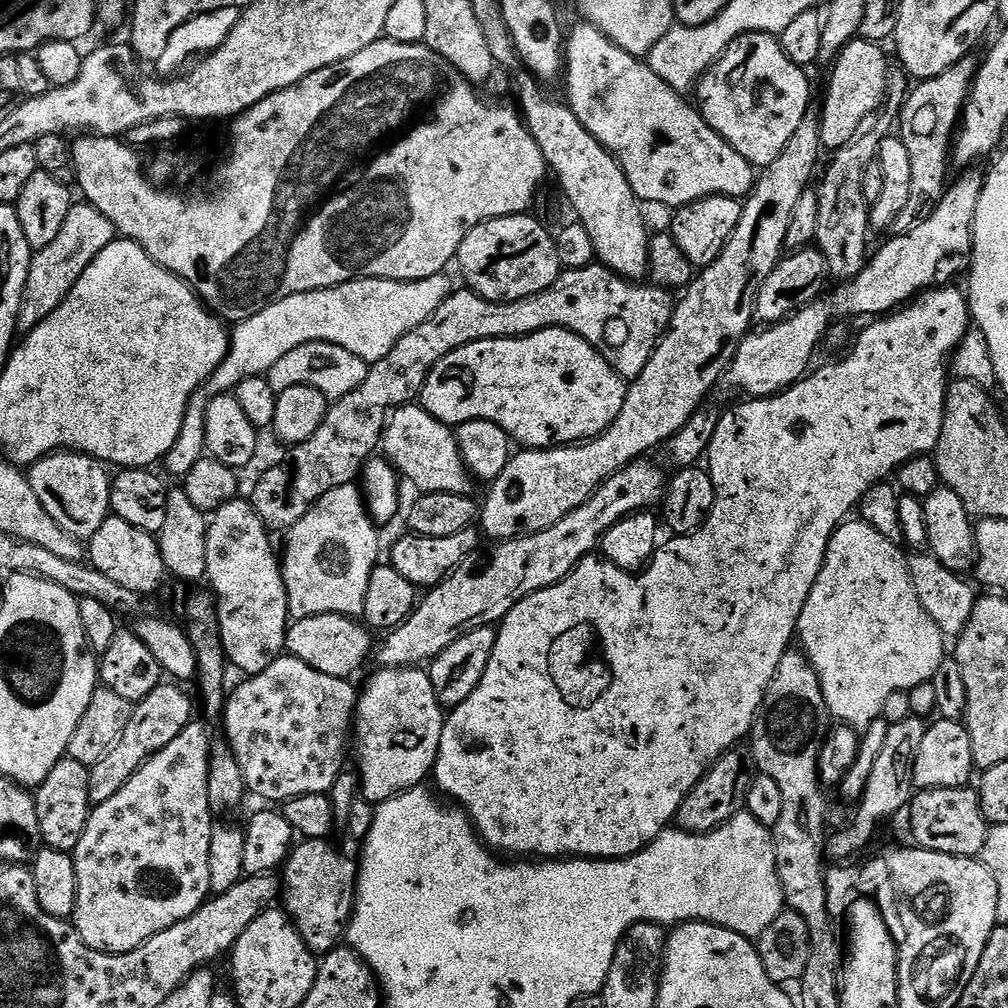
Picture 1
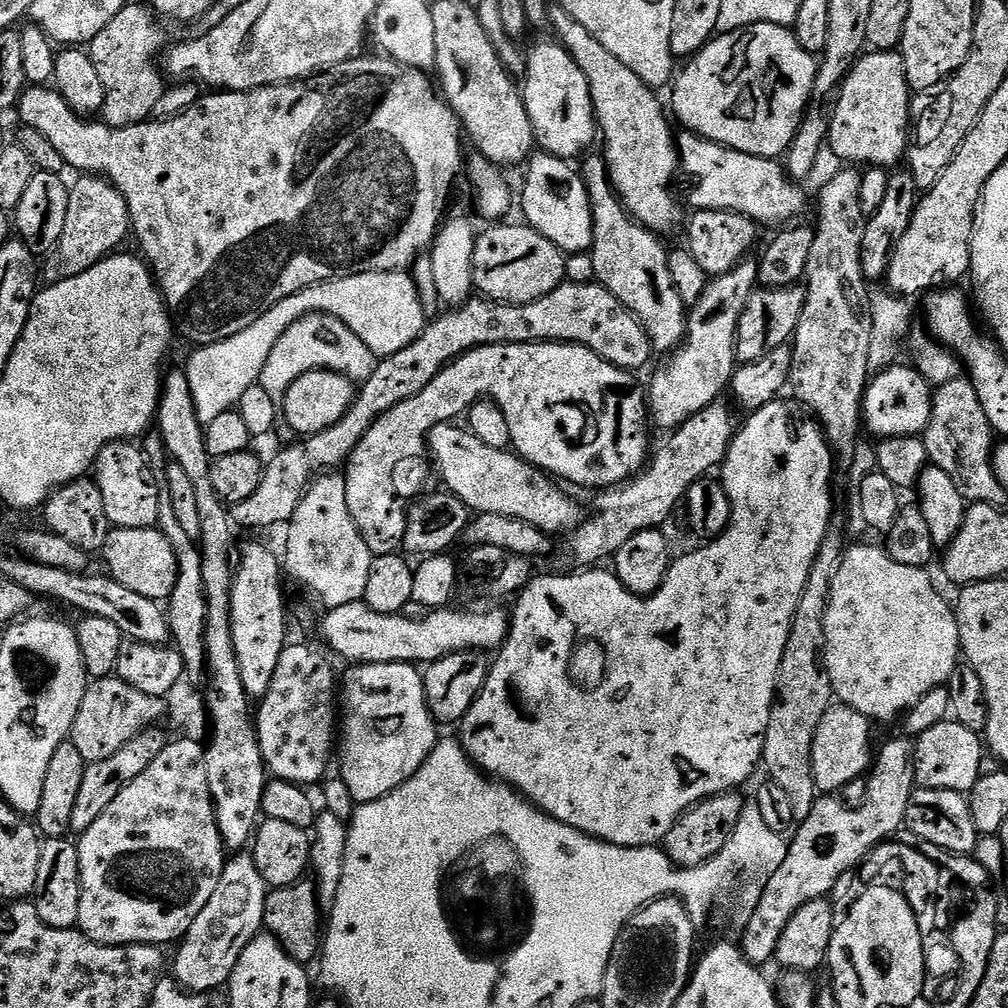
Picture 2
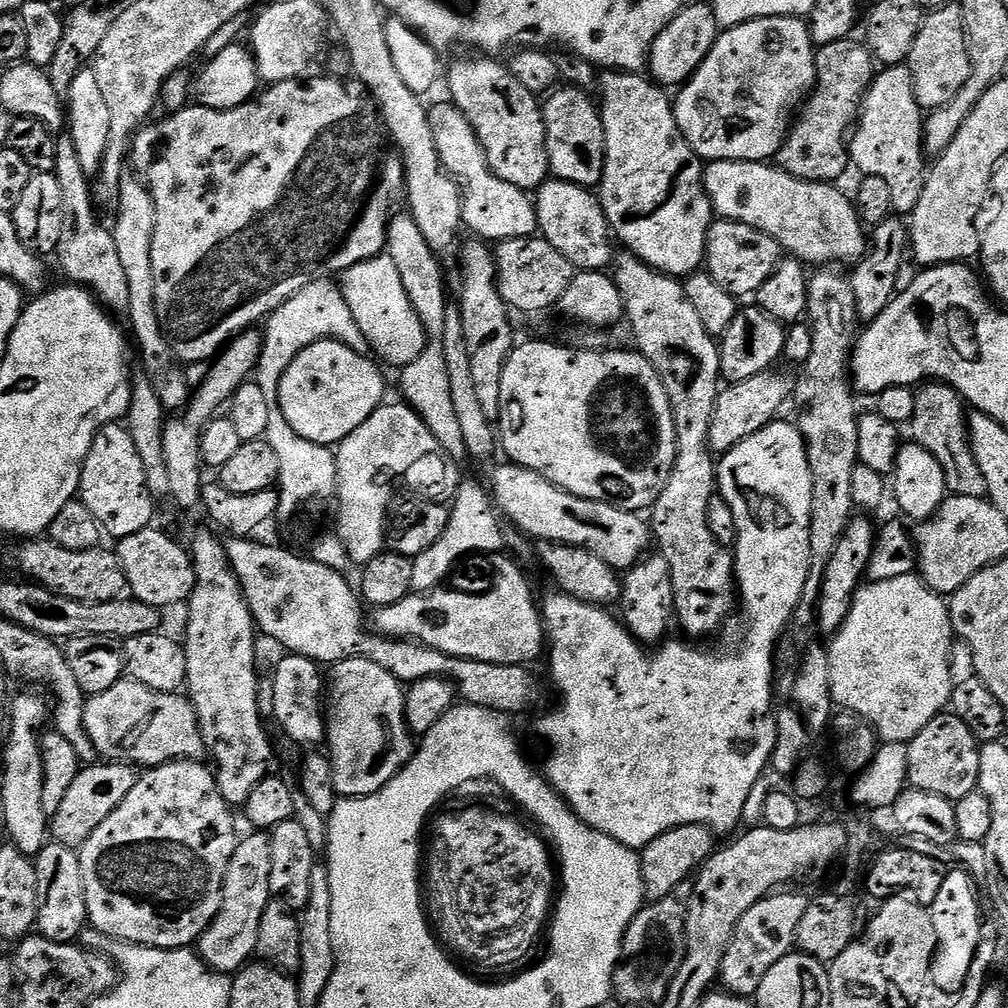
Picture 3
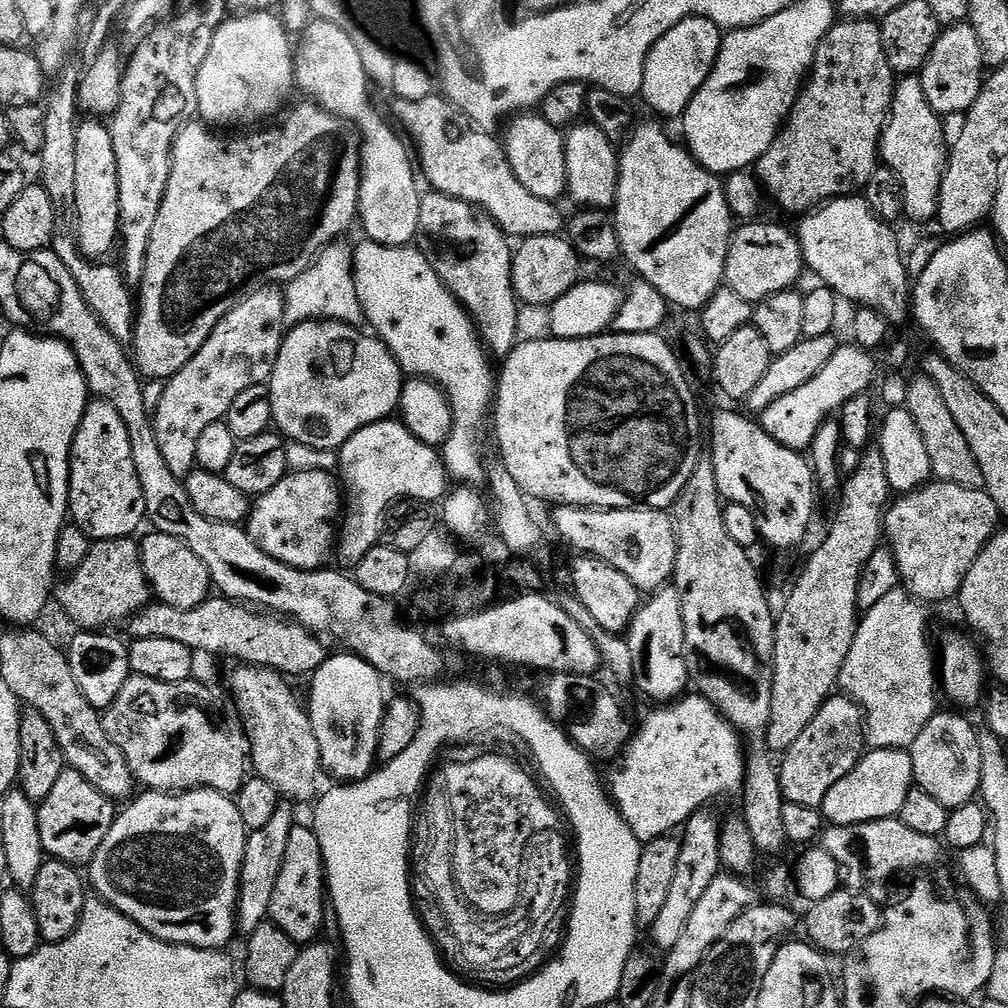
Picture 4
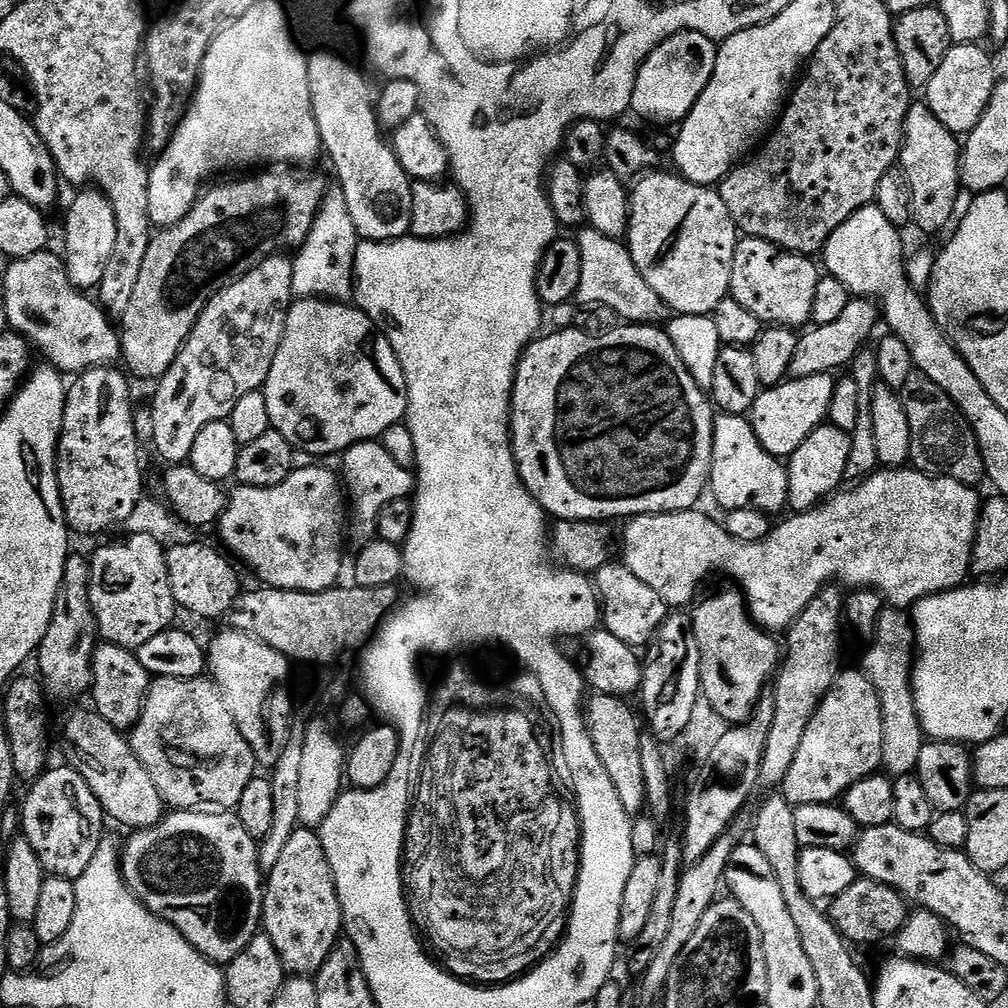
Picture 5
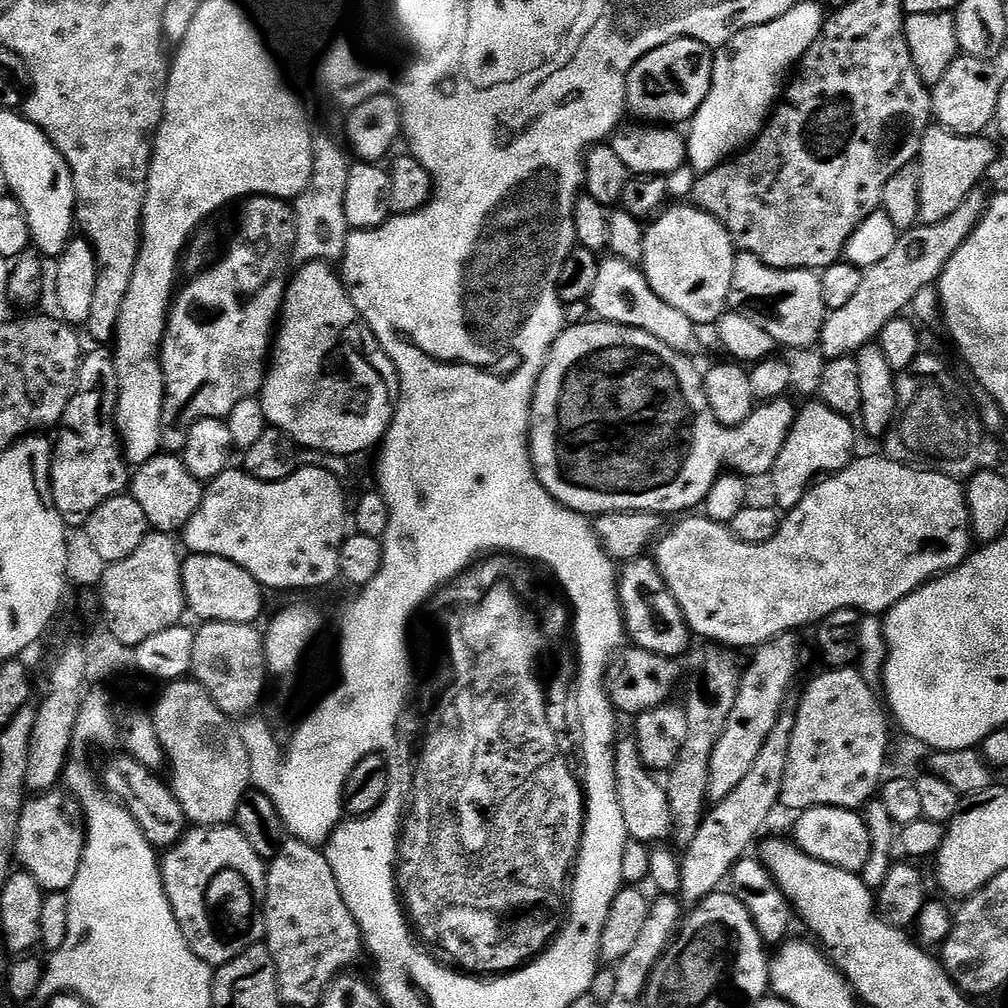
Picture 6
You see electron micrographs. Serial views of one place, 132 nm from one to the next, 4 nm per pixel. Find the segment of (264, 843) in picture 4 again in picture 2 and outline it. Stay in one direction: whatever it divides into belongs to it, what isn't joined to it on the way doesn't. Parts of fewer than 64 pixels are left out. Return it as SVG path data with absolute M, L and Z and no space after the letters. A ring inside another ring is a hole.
M242 852L233 855L225 863L222 878L219 879L216 891L203 907L201 914L198 914L194 922L191 923L190 930L187 931L177 947L179 950L174 960L174 973L172 974L185 991L193 994L210 994L212 990L218 987L221 989L227 985L243 950L263 929L267 893L267 884L262 878L261 872L257 870L251 855Z

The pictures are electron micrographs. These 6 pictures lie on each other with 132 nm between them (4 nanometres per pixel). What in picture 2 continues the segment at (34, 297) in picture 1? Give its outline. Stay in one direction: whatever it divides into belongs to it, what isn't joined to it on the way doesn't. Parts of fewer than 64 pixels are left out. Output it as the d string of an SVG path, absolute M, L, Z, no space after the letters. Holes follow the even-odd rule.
M91 174L81 175L78 181L73 182L68 193L66 223L62 238L59 244L47 253L45 262L42 264L42 280L45 285L57 284L63 280L74 278L86 270L90 270L104 259L105 256L111 256L117 251L116 248L123 242L124 238L131 231L131 220L129 218L129 207L126 206L126 200L123 194L113 187L104 177L98 177Z

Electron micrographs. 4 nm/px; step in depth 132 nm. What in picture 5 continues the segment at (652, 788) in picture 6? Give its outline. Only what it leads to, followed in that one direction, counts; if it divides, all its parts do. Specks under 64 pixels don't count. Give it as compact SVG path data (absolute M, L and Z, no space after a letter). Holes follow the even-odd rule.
M599 694L593 697L593 700L591 697L586 704L586 723L594 742L594 750L598 750L598 758L602 758L602 766L606 766L606 774L610 774L610 782L614 782L614 790L618 790L618 798L622 798L622 806L629 816L639 817L645 811L647 802L646 778L643 777L642 751L639 742L642 731L641 717L638 712L636 717L636 712L628 705L627 699Z

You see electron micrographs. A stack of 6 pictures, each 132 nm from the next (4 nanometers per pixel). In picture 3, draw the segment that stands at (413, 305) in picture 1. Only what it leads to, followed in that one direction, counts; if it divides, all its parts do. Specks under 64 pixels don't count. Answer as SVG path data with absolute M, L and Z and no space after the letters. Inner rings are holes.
M381 254L347 268L342 273L342 287L350 314L354 314L354 322L358 322L358 330L362 330L369 349L373 353L376 351L375 355L385 365L403 366L418 358L425 347L423 322L415 312L389 255Z

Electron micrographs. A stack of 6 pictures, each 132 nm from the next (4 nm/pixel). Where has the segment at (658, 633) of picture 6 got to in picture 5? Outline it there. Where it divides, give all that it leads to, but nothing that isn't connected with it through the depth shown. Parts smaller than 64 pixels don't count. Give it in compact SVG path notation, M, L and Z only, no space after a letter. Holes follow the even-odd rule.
M609 562L599 568L594 573L594 583L600 597L603 631L614 634L618 642L626 642L633 650L640 650L643 644L651 640L653 643L654 637L670 615L668 603L622 562Z

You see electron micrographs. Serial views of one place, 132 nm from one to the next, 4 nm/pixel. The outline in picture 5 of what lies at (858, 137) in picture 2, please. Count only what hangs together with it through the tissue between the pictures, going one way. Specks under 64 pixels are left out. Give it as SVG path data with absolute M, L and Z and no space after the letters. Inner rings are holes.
M916 102L908 109L904 123L904 147L900 149L899 167L906 174L912 191L912 224L924 232L940 232L952 220L956 199L962 193L960 183L959 139L934 118L927 103Z

